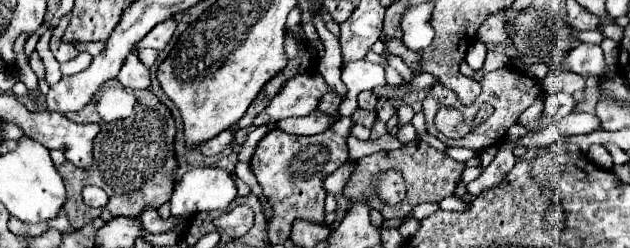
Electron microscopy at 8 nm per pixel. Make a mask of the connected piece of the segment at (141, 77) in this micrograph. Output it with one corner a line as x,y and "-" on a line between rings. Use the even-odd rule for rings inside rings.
130,54
130,58
126,58
126,62
116,78
120,80
122,86
132,88
132,90
142,90
142,88
150,86
150,70
138,60
136,54

